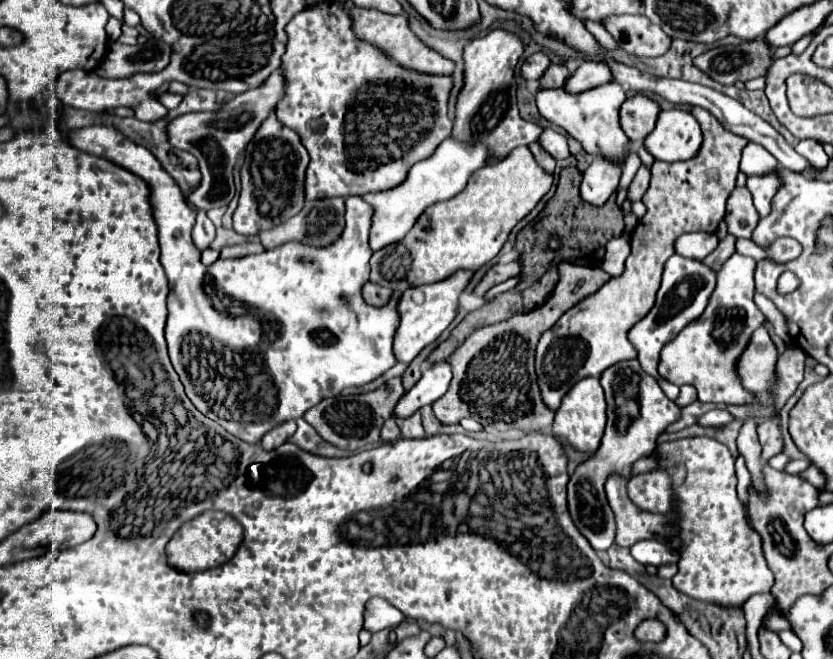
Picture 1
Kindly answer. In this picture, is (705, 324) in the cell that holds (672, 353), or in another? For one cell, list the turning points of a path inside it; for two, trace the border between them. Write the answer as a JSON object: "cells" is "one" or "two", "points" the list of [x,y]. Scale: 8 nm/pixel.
{"cells":"one","points":[[690,337]]}

